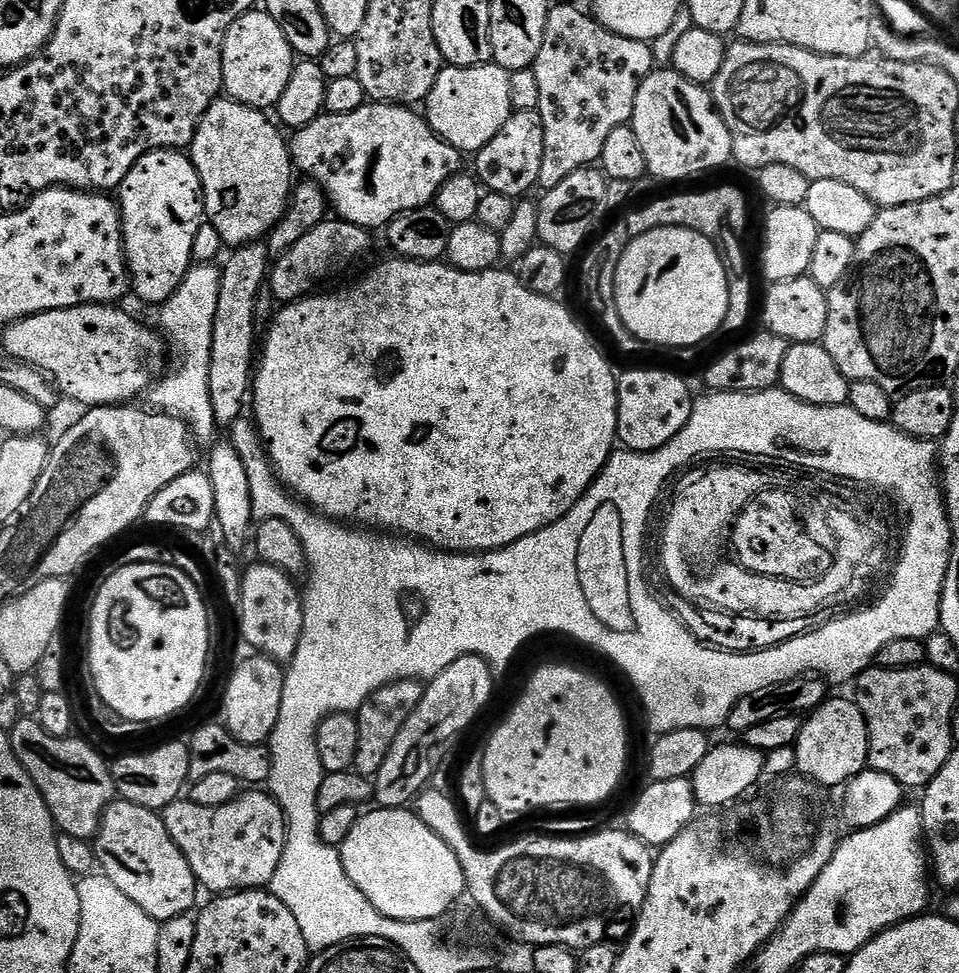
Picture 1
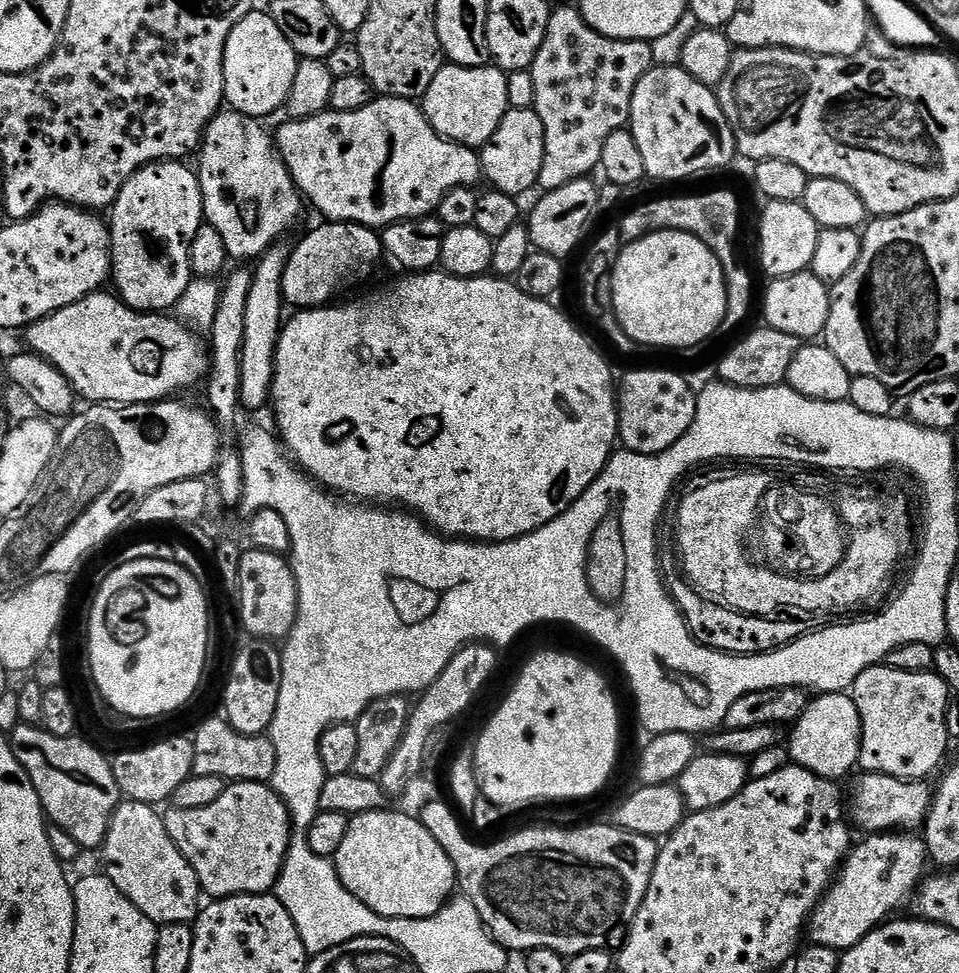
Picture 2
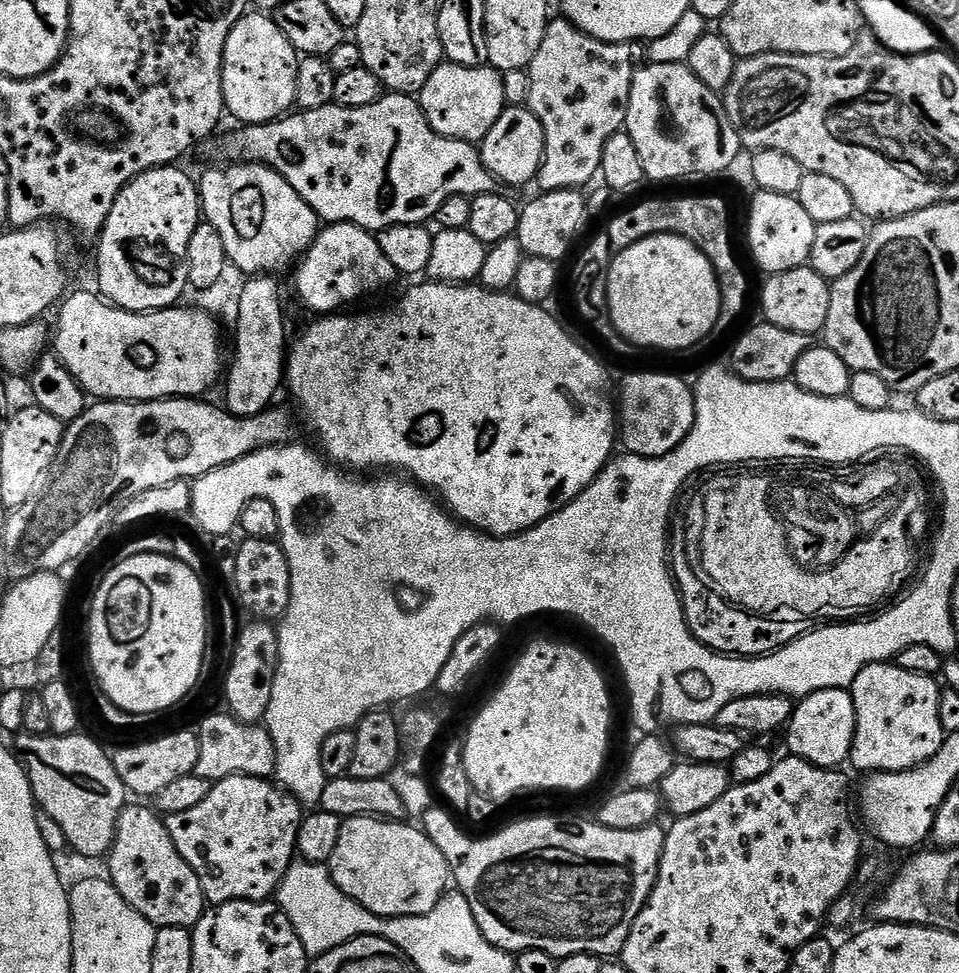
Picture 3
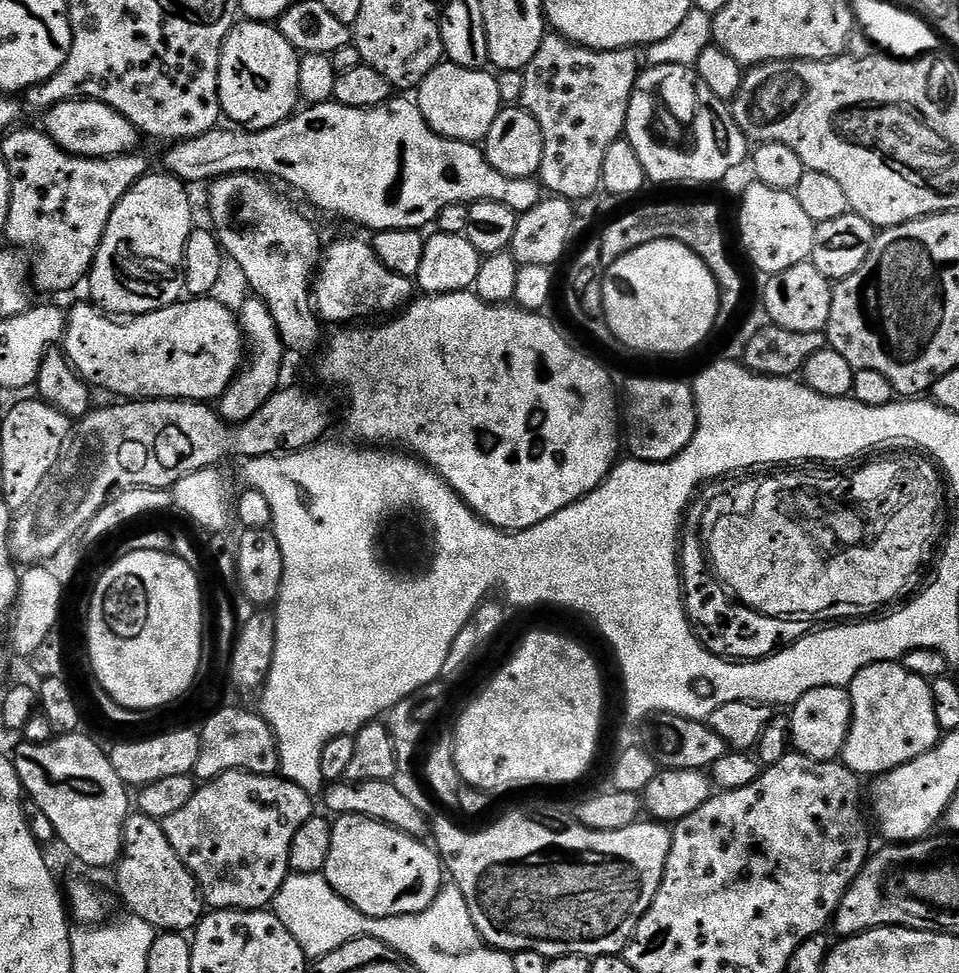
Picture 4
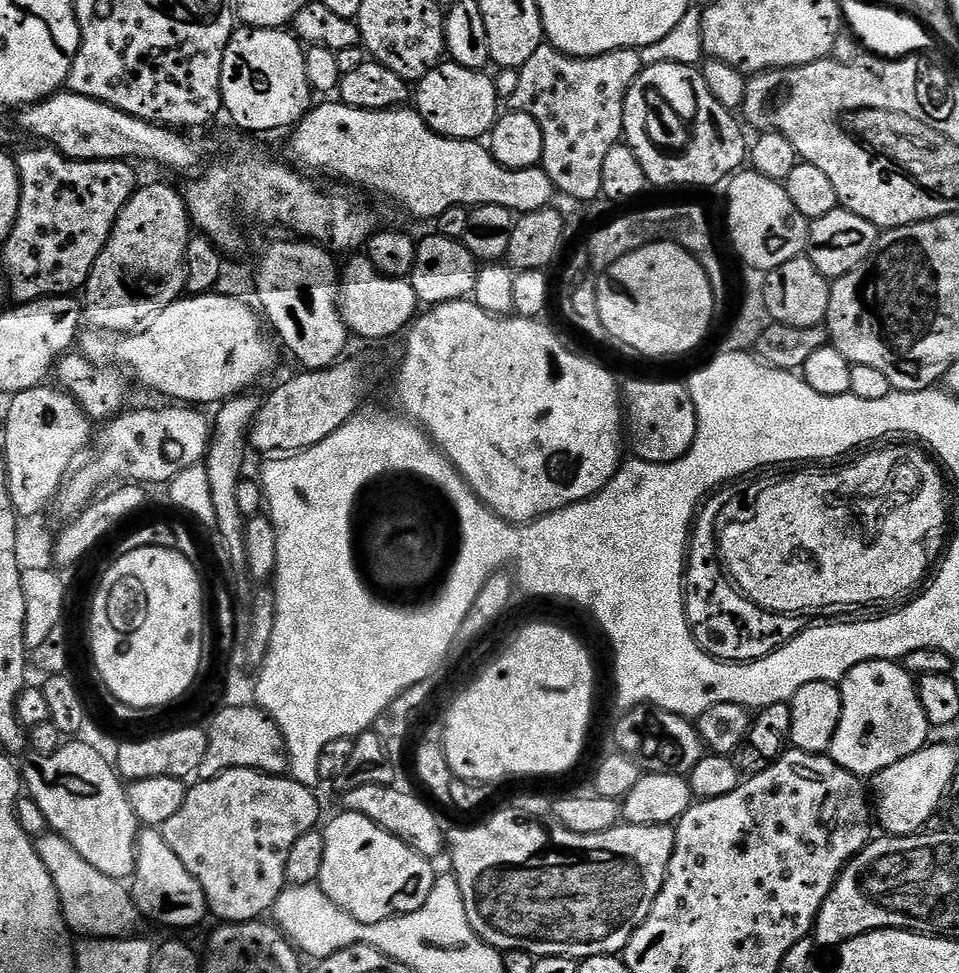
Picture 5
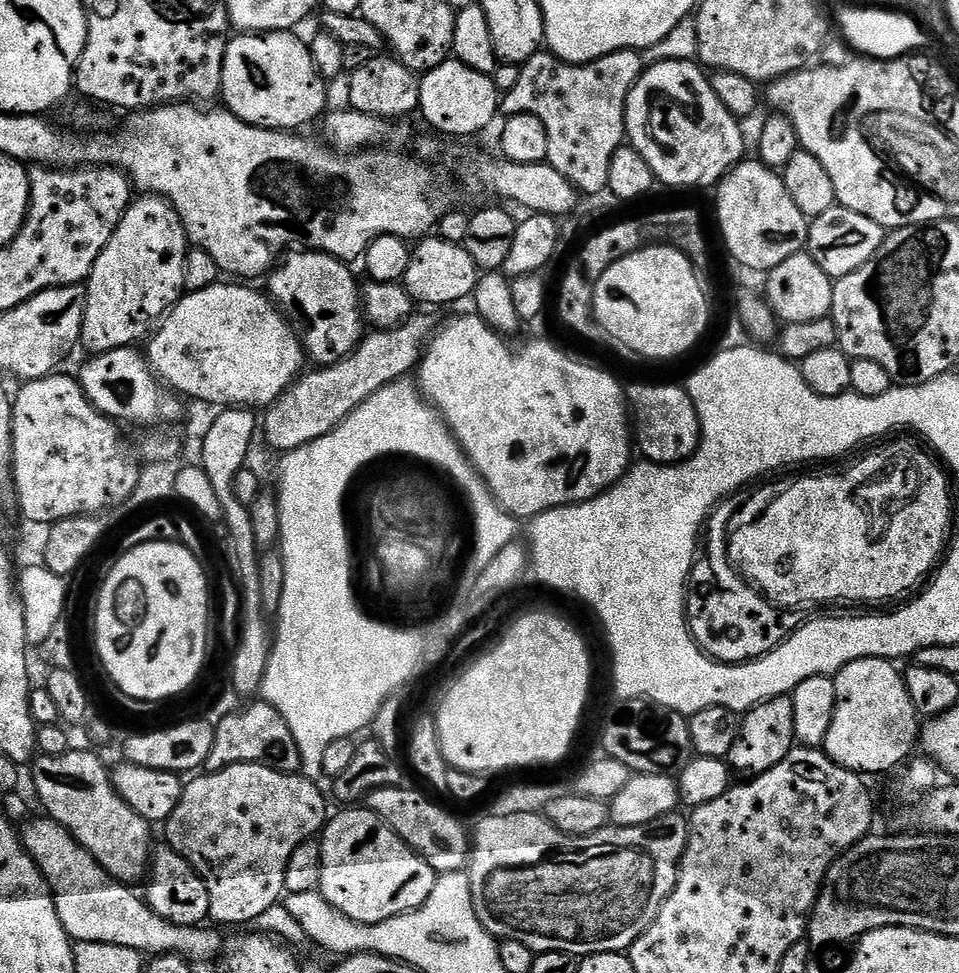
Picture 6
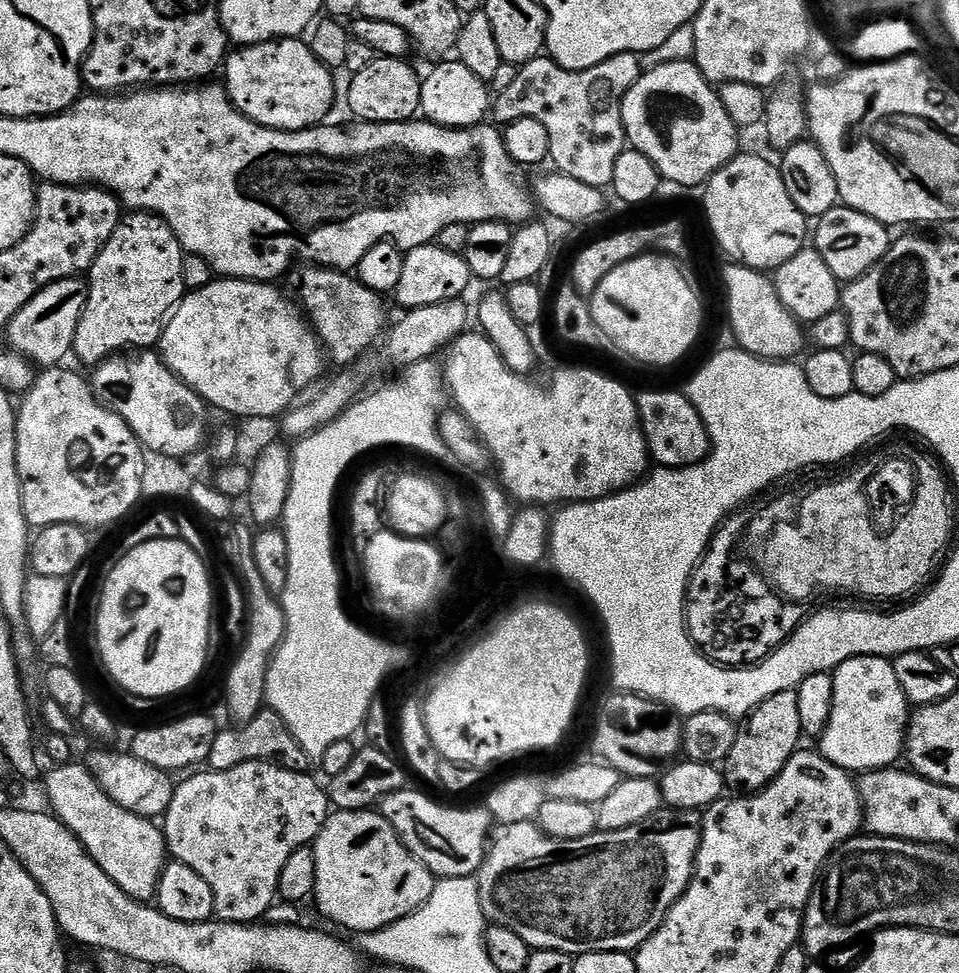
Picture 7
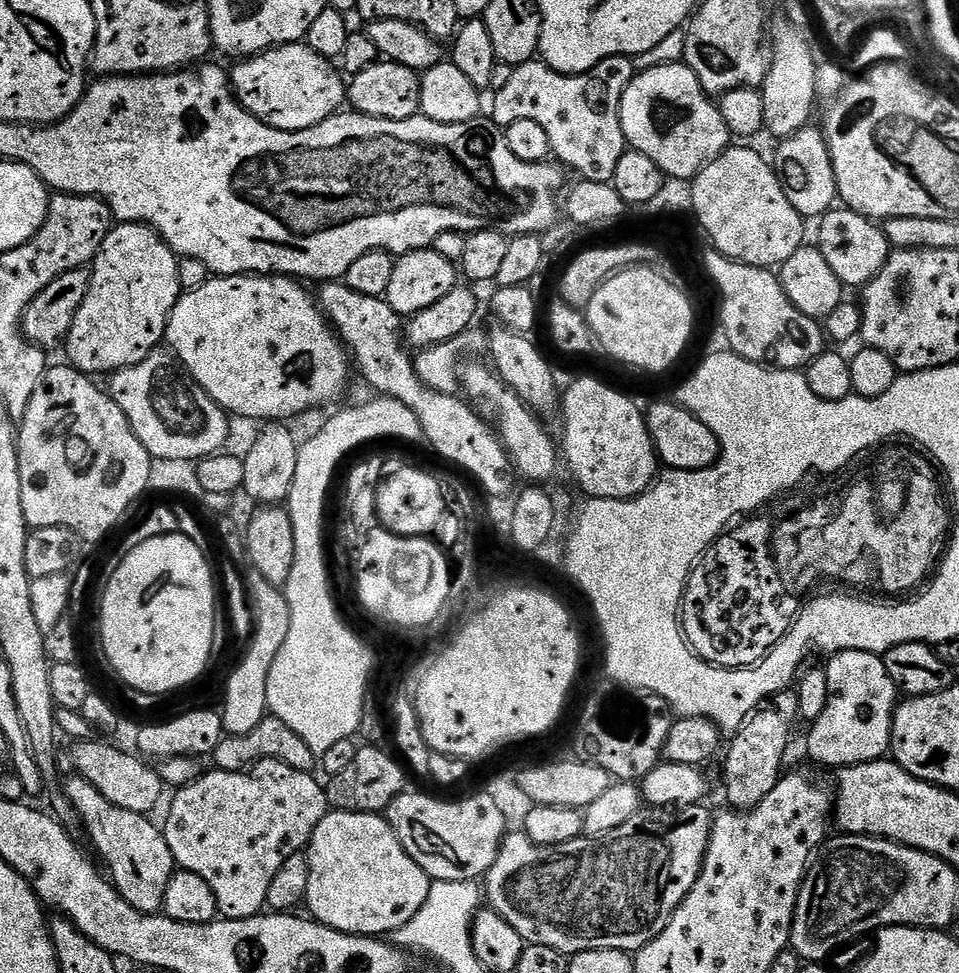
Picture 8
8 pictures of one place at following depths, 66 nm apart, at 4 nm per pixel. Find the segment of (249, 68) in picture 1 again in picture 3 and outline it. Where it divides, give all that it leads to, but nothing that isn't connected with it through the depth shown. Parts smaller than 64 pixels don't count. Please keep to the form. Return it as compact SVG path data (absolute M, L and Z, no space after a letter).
M260 10L249 11L230 30L230 38L226 38L224 47L224 65L222 66L222 90L224 106L229 117L240 120L241 125L268 124L271 120L279 120L281 116L291 113L296 102L296 83L298 82L298 66L301 57L296 48L290 46L286 34L278 30L275 19Z

